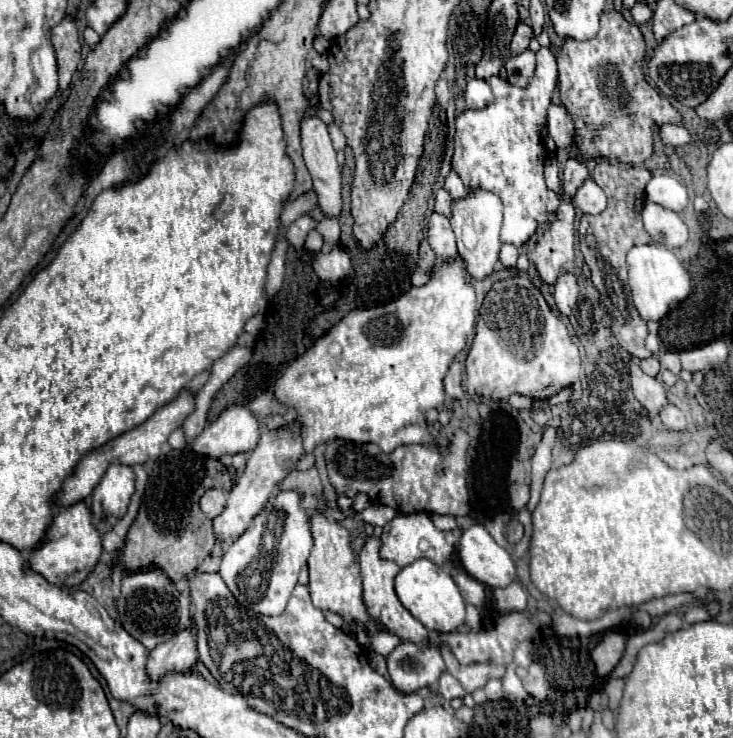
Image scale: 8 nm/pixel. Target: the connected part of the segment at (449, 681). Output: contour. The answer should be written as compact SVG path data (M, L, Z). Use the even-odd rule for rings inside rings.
M444 672L438 680L438 692L442 694L444 700L452 700L452 698L464 698L468 692L462 688L462 684L450 674L450 672Z

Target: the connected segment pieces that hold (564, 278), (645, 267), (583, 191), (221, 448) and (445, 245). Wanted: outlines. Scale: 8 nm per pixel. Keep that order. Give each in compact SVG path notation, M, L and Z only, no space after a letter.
M560 274L554 284L554 300L562 314L570 316L578 306L578 280L574 274Z
M644 244L634 246L626 258L628 264L628 284L632 290L632 302L638 308L644 320L660 320L672 306L682 302L690 290L690 274L682 266L682 262L674 256L672 250L660 244Z
M586 180L582 188L578 188L574 196L574 204L584 212L584 214L600 214L606 208L606 194L594 180Z
M230 406L220 418L206 426L206 432L194 440L192 450L210 458L254 450L260 438L260 424L246 406Z
M434 212L430 216L430 224L428 224L428 242L432 246L432 250L436 252L438 258L450 260L458 254L456 250L456 240L454 240L454 232L450 226L450 220L438 212Z

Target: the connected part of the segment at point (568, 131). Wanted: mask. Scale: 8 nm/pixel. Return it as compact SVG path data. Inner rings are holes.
M550 106L548 108L548 134L556 142L556 148L566 148L574 142L574 132L572 132L572 118L564 110L564 106Z

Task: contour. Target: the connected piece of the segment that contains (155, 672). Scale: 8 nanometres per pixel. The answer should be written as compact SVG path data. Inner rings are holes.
M182 630L174 634L170 640L164 640L150 652L148 660L148 676L158 680L164 676L164 672L184 672L190 670L198 660L196 650L196 632L194 630Z

